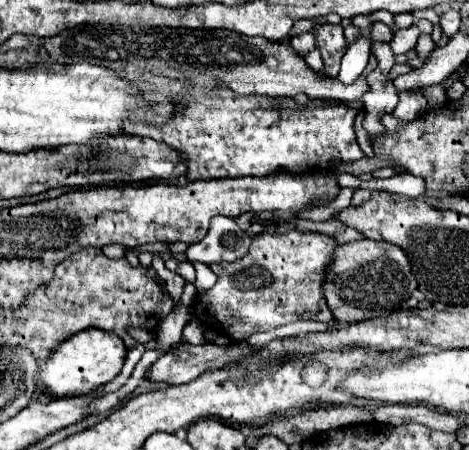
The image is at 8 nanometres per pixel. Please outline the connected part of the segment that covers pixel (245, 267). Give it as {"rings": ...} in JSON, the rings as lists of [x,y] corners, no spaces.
{"rings":[[[290,230],[284,234],[256,234],[250,250],[236,262],[210,264],[218,282],[198,294],[216,310],[220,328],[232,340],[244,340],[256,332],[278,328],[296,320],[330,320],[330,310],[322,296],[324,268],[330,264],[336,240],[324,234]]]}

